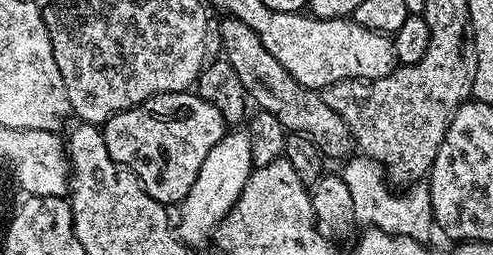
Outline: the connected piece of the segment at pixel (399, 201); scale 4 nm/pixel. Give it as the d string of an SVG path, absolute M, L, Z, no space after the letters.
M353 156L344 163L344 166L345 170L342 169L340 175L351 192L351 200L355 200L355 216L358 223L376 230L414 236L425 236L421 234L427 233L429 229L431 231L434 229L433 201L429 196L428 185L413 186L414 184L409 184L402 189L406 189L402 194L396 194L388 186L390 183L383 173L382 166L374 158Z

